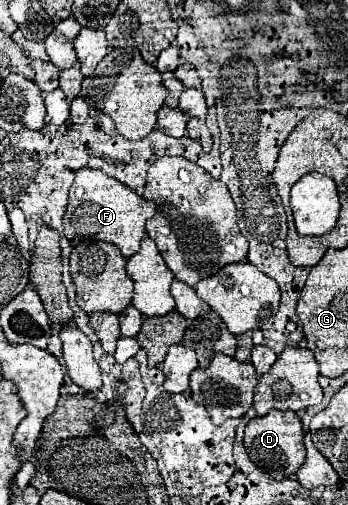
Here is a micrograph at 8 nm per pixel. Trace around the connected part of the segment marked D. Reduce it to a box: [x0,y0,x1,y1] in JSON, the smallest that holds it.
[243,410,305,480]

